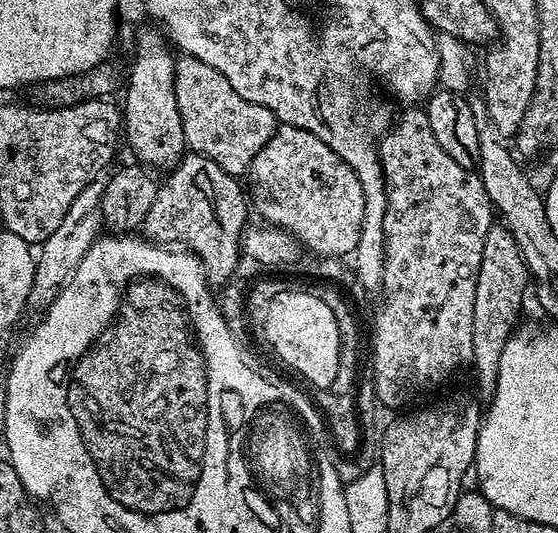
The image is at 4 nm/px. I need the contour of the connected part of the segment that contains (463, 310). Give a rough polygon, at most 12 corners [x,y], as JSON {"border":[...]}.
{"border":[[407,107],[378,142],[395,411],[473,359],[493,206]]}

